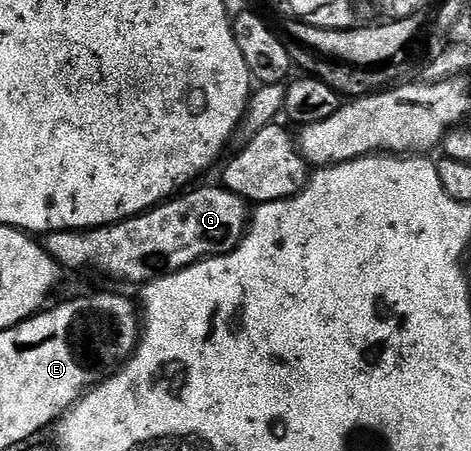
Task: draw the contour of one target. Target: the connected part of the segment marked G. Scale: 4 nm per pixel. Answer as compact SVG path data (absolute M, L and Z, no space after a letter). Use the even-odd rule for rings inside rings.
M221 186L215 188L196 188L191 187L189 190L183 191L181 194L175 195L173 198L157 204L155 208L149 208L146 212L141 212L139 216L133 216L127 220L121 220L118 224L109 224L103 228L84 228L77 232L48 232L44 236L44 247L49 256L57 262L63 269L66 268L91 268L94 272L103 272L106 276L111 276L114 280L127 280L130 284L138 284L137 286L145 286L151 280L155 280L158 276L169 276L172 272L179 272L188 266L192 266L196 262L205 260L207 256L223 256L228 254L242 240L248 231L248 204L247 201L241 200L236 194L232 194L228 189Z

